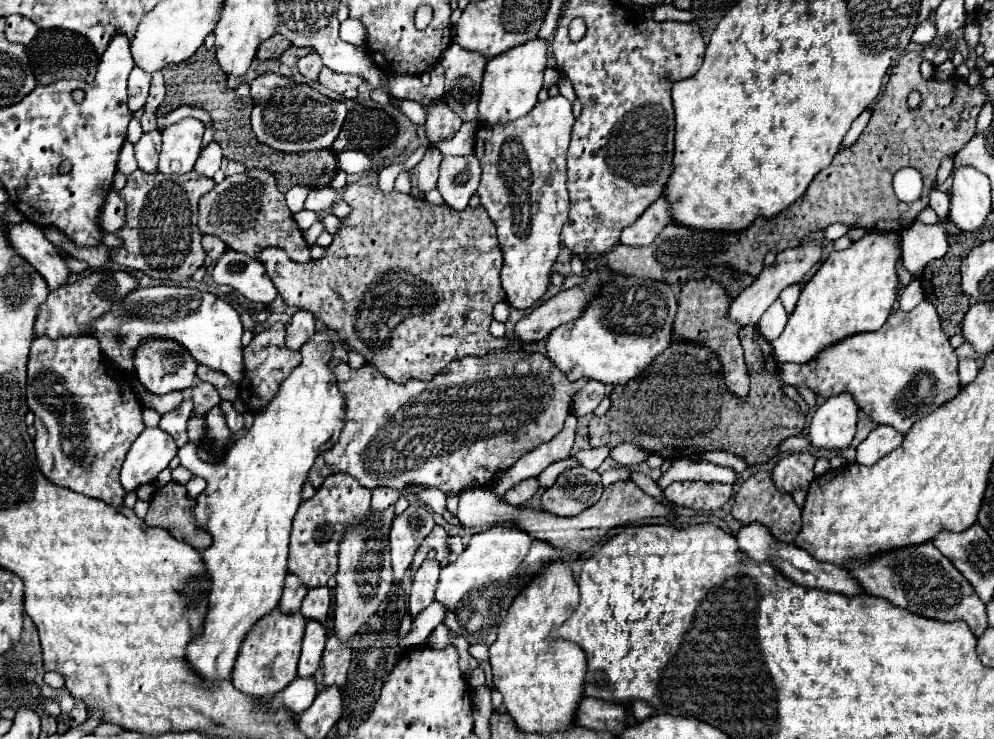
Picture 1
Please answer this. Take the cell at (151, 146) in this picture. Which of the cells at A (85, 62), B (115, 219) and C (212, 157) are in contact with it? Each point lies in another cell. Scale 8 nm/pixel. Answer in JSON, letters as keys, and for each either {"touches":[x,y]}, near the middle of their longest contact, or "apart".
{"A":"apart","B":"apart","C":"apart"}

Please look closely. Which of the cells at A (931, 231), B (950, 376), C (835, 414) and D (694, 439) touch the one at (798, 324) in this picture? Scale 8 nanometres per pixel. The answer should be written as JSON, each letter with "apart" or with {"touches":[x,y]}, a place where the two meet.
{"A":{"touches":[900,245]},"B":{"touches":[837,343]},"C":"apart","D":{"touches":[773,355]}}

